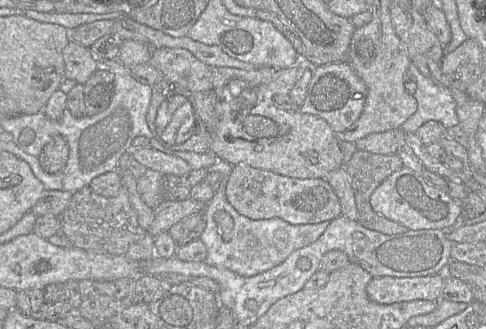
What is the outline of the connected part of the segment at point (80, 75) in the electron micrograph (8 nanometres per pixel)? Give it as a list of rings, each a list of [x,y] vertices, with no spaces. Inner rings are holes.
[[[70,41],[62,51],[65,78],[84,85],[90,76],[98,69],[98,62],[94,60],[88,48]]]

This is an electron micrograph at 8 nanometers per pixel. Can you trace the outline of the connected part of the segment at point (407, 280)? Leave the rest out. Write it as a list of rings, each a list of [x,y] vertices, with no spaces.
[[[445,272],[421,277],[376,277],[366,292],[370,300],[379,304],[393,304],[412,300],[441,299]]]

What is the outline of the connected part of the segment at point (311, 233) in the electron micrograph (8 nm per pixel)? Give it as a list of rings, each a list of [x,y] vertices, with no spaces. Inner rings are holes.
[[[218,161],[208,168],[208,172],[216,171],[223,176],[219,189],[203,210],[206,227],[199,239],[206,246],[205,263],[208,265],[228,269],[243,277],[252,277],[281,264],[293,251],[311,245],[328,227],[330,221],[292,225],[279,218],[252,220],[241,215],[226,198],[226,186],[232,167],[225,161]],[[217,211],[225,211],[233,219],[232,237],[229,241],[224,241],[219,234],[219,228],[214,220],[214,214]]]

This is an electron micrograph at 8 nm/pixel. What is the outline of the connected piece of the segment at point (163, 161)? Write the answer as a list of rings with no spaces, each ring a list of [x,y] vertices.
[[[138,147],[130,150],[131,155],[147,169],[155,170],[163,175],[182,177],[192,169],[183,159],[163,153],[153,147]]]

